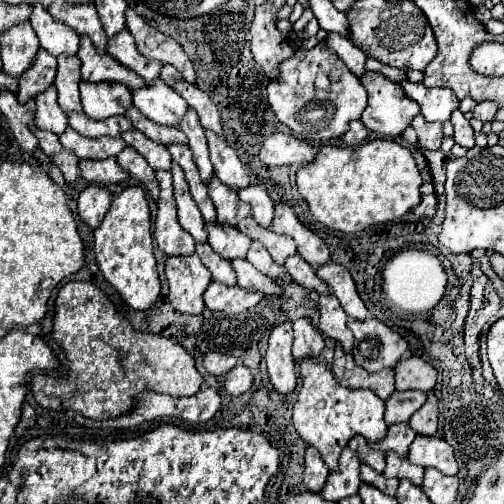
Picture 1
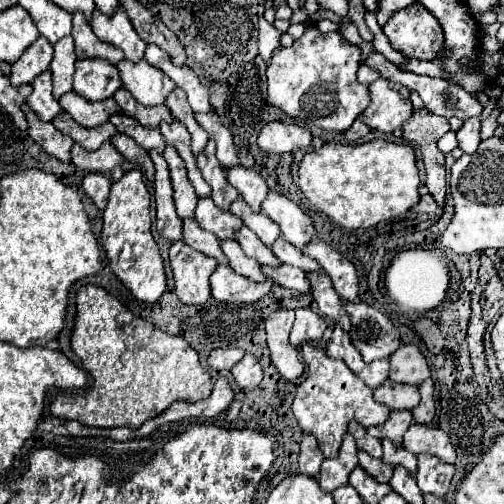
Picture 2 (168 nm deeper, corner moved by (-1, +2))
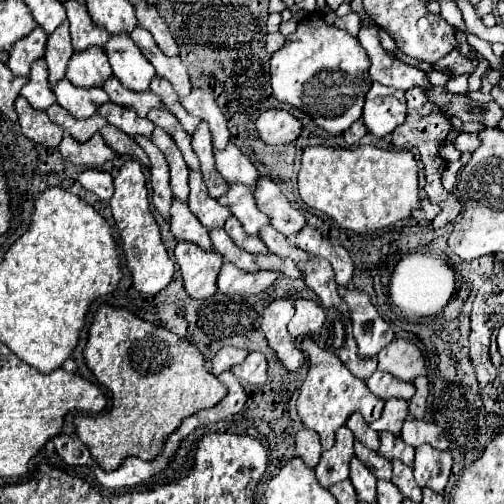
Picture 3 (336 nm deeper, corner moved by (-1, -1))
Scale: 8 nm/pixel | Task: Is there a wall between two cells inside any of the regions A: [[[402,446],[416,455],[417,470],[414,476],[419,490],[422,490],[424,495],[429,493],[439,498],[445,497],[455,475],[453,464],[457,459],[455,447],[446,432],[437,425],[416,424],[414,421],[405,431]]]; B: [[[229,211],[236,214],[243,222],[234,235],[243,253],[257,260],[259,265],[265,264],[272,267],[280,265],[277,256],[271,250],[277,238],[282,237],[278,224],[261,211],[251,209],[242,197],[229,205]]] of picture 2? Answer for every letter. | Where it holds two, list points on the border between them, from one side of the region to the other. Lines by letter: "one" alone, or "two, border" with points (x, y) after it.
A: two, border (416, 455), (421, 452), (430, 453), (452, 464)
B: two, border (243, 225), (246, 225), (270, 247)

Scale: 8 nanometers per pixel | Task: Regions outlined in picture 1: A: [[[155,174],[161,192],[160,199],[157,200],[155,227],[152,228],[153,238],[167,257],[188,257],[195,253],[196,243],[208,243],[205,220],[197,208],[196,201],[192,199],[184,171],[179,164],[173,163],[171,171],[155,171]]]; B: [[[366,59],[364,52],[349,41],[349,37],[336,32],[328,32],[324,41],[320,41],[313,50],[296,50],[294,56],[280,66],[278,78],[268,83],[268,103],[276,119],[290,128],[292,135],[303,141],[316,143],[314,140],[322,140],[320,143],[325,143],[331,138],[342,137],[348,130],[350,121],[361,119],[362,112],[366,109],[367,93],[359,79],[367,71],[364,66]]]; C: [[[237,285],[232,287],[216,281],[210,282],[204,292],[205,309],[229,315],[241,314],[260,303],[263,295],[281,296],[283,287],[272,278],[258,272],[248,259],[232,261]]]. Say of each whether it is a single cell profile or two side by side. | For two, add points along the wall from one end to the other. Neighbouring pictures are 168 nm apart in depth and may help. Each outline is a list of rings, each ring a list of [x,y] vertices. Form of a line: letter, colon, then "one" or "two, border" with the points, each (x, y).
A: two, border (171, 171), (178, 223), (197, 242)
B: two, border (322, 43), (331, 49), (358, 77)
C: two, border (237, 285), (249, 291), (258, 291), (262, 295)

